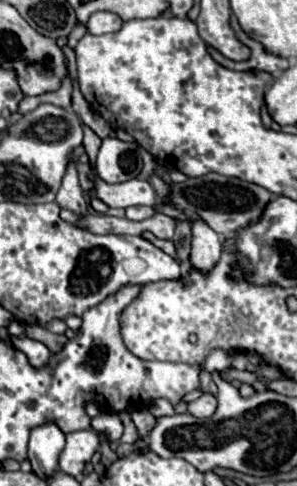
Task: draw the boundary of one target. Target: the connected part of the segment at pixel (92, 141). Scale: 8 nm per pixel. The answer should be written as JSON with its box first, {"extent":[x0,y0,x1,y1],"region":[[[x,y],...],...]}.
{"extent":[83,127,101,169],"region":[[[85,127],[85,137],[83,137],[83,147],[89,155],[89,165],[95,169],[95,157],[97,157],[97,151],[99,151],[99,145],[101,145],[101,139],[89,129]]]}

